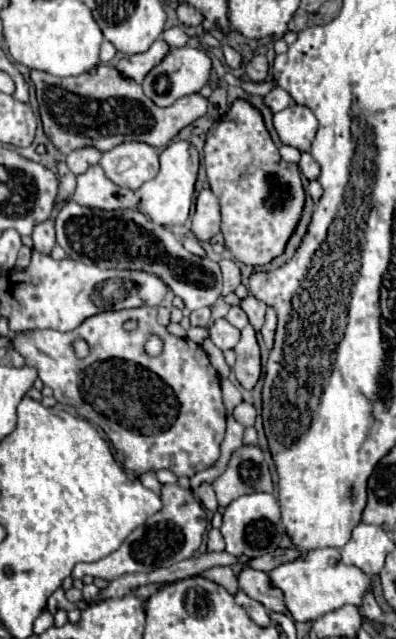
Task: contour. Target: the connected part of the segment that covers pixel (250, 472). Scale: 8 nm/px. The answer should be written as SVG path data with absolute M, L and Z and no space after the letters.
M244 444L232 452L224 474L212 486L220 506L228 506L236 496L248 492L272 492L272 478L262 450L256 444Z

